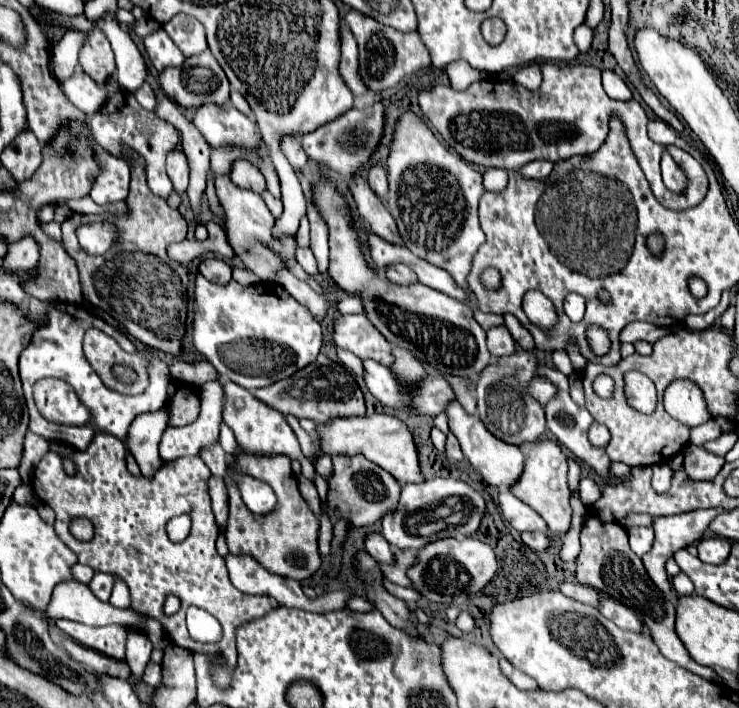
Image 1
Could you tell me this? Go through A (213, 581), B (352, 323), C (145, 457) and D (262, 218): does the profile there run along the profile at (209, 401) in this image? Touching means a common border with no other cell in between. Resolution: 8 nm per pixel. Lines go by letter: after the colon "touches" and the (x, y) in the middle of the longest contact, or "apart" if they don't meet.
A: touches (181, 457)
B: apart
C: touches (159, 443)
D: apart

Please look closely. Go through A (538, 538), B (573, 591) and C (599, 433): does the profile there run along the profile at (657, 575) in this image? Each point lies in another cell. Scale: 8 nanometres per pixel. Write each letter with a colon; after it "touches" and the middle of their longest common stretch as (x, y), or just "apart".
A: apart
B: apart
C: apart

